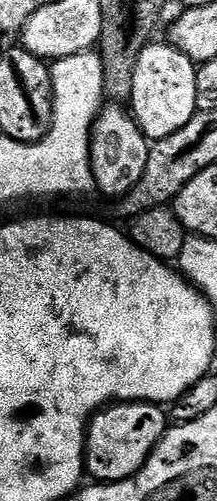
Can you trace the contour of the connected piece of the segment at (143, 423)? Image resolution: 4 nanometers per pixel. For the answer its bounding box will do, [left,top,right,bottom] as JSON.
[84,402,168,484]

